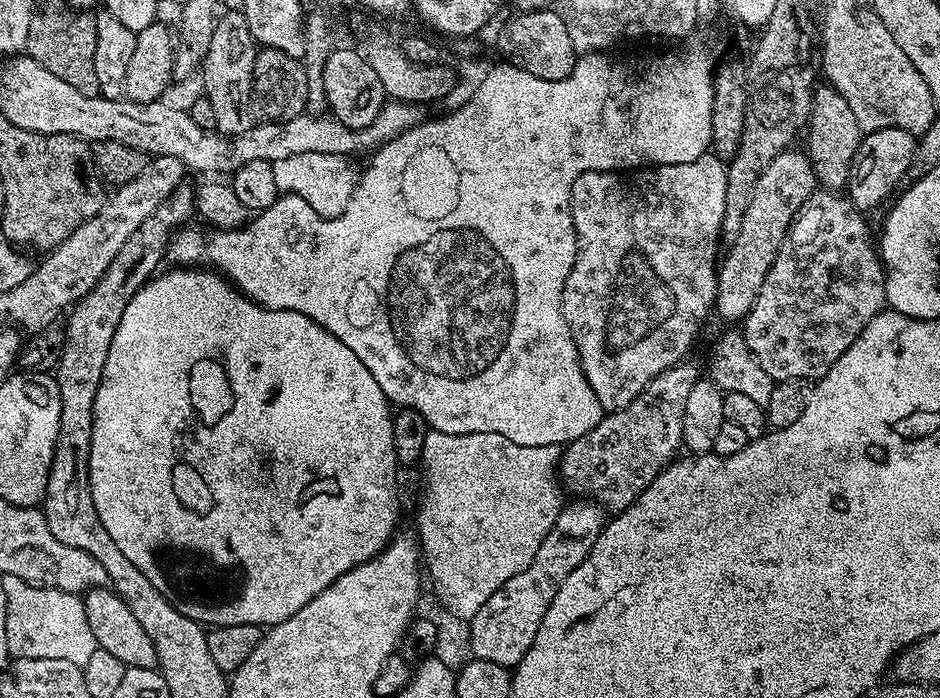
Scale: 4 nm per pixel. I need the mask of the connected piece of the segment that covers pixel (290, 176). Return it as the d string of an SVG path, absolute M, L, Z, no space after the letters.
M306 152L304 154L290 154L290 158L272 161L274 183L278 185L281 194L306 198L310 206L318 215L326 220L333 220L340 216L350 206L350 198L356 189L358 168L347 156L338 154L324 154L322 152Z

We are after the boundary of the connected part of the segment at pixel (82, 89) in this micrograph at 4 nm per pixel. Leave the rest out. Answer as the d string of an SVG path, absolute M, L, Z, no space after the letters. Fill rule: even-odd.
M67 3L44 4L38 8L39 15L45 20L37 19L28 31L26 54L34 58L50 74L58 74L62 82L70 82L78 94L87 96L100 95L98 78L94 75L94 46L96 45L96 17L84 10L69 8Z

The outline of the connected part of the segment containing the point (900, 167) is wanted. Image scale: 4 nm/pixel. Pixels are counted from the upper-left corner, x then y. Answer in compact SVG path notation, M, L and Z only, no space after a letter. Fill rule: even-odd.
M897 128L869 132L861 139L852 159L852 169L846 185L846 195L855 208L865 214L871 213L871 208L878 207L888 195L891 197L901 187L900 179L903 181L907 177L917 143L917 137Z

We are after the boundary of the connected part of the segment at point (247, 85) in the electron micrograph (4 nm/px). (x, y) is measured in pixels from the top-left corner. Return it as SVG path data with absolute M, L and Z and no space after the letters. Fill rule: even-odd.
M225 11L214 26L214 38L210 38L210 50L202 65L204 88L202 95L210 100L214 110L215 131L231 138L240 136L255 128L258 121L252 105L252 87L254 86L254 62L258 45L250 34L243 11Z

